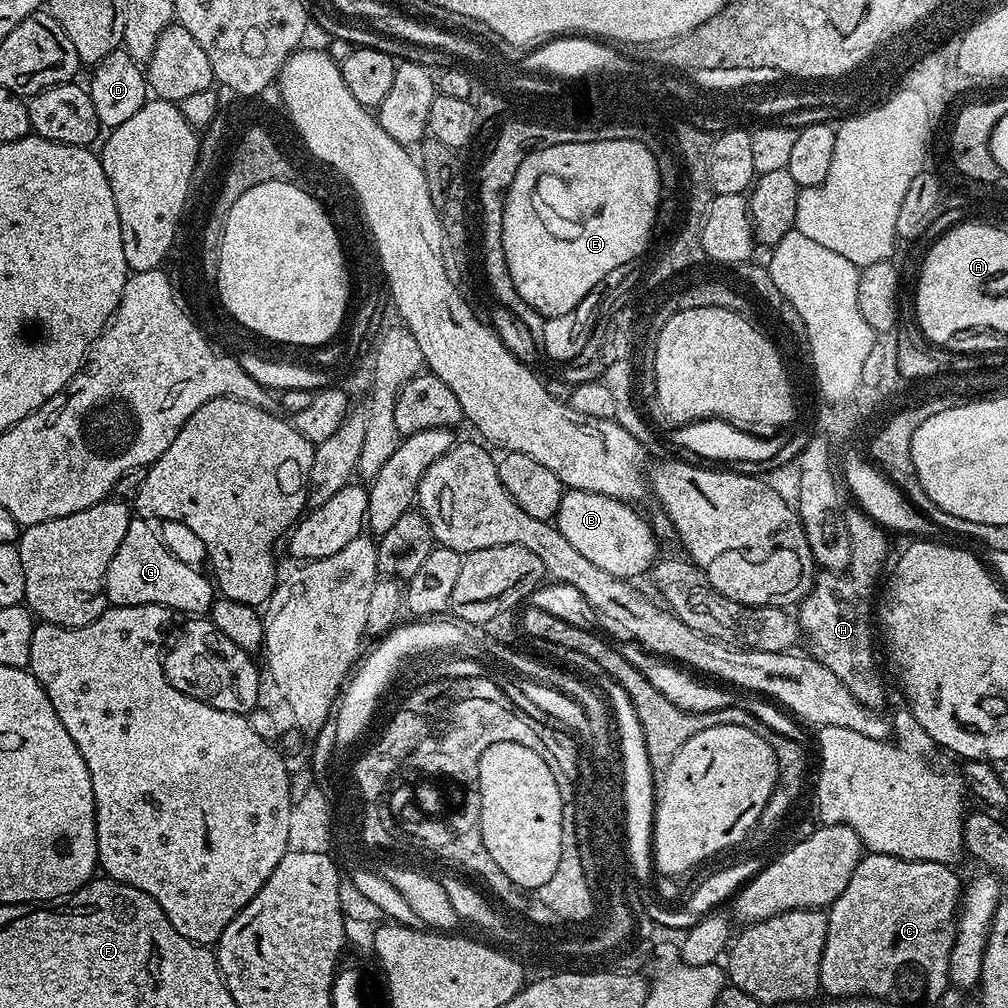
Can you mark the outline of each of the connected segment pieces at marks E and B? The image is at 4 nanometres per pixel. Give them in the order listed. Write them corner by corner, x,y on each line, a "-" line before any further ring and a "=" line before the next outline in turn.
568,138
558,146
546,146
527,153
513,182
509,185
504,199
504,213
502,214
502,248
505,250
506,266
510,278
514,280
514,290
518,290
521,300
526,301
534,310
538,310
545,318
564,315
574,310
582,302
583,292
588,292
591,284
596,284
599,276
604,276
607,268
612,268
614,262
625,262
630,254
635,254
644,245
646,230
650,230
654,203
654,165
652,156
647,156
644,148
631,142
586,141
583,138
=
581,488
565,491
554,523
560,533
571,542
594,566
614,574
619,580
632,580
651,569
657,559
658,537
651,523
626,500
615,500
606,494
587,492

